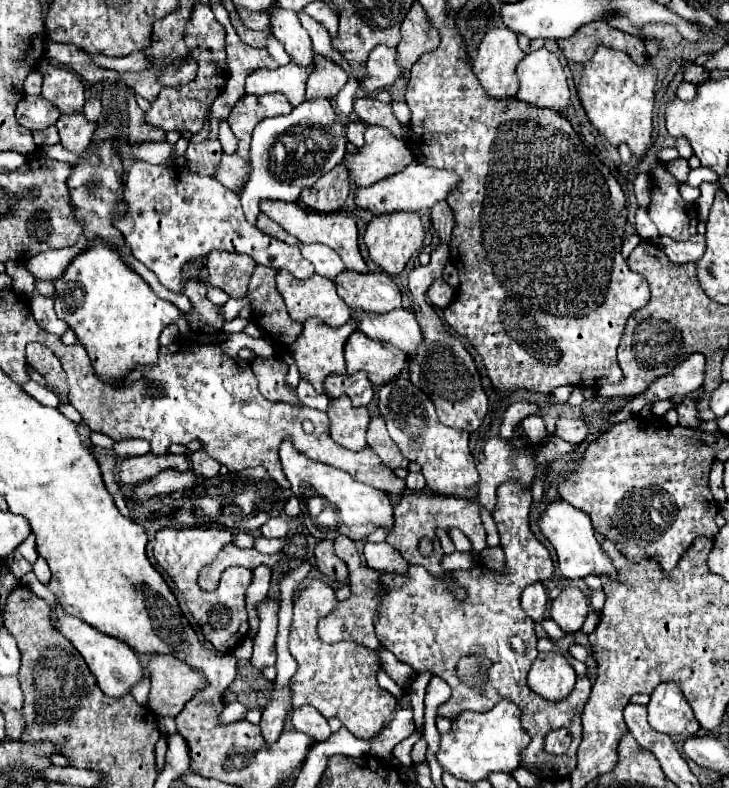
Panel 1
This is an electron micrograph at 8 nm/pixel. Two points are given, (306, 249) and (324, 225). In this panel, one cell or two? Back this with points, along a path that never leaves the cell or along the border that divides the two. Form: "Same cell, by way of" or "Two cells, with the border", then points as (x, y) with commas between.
Two cells, with the border (301, 244), (318, 243), (329, 246), (338, 253), (345, 269)

